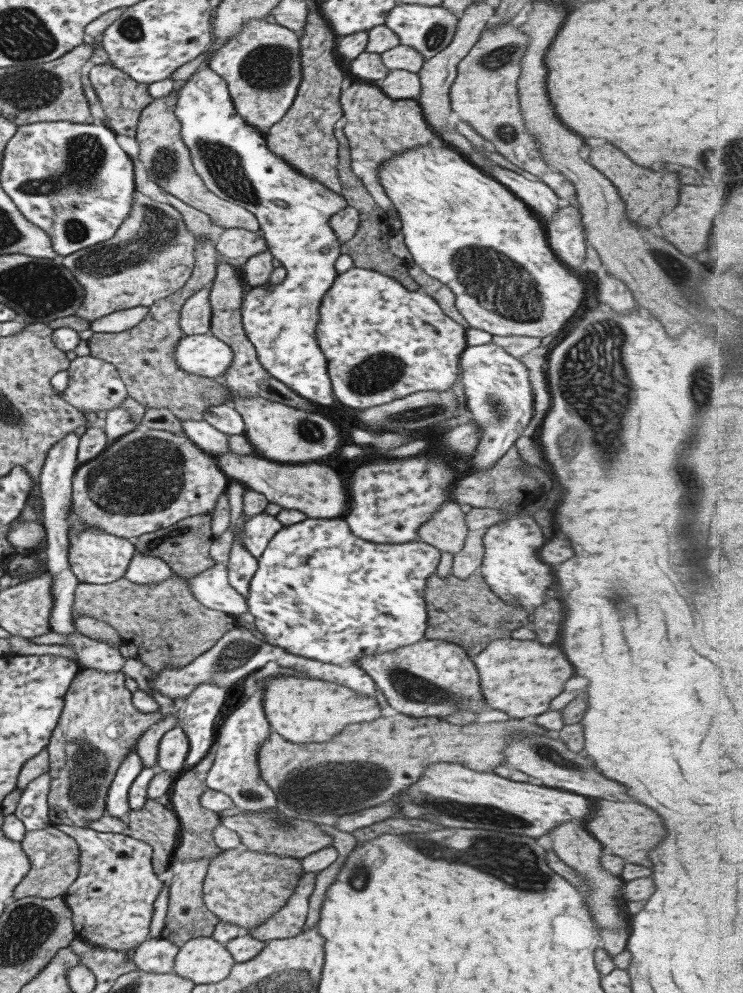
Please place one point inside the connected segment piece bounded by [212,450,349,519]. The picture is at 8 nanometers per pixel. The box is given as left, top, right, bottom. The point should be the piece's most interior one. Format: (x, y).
(311, 488)

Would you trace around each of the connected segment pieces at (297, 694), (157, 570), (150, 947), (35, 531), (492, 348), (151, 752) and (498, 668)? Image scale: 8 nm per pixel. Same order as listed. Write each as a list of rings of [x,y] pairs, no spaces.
[[[278,674],[265,683],[263,707],[271,730],[296,744],[328,742],[350,724],[382,717],[376,697],[360,696],[334,682]]]
[[[135,551],[132,562],[124,574],[124,579],[140,586],[156,586],[156,584],[160,584],[172,576],[180,578],[160,558],[142,556],[138,551]]]
[[[156,934],[135,949],[133,963],[138,969],[166,974],[173,971],[179,946],[173,940],[166,940]]]
[[[14,520],[8,526],[8,540],[18,554],[34,551],[41,542],[47,544],[47,532],[43,525],[32,520]]]
[[[492,342],[467,346],[459,357],[459,374],[466,395],[465,406],[481,430],[477,449],[470,460],[472,470],[479,474],[487,471],[523,435],[533,415],[533,390],[526,366]]]
[[[176,710],[173,715],[160,718],[160,722],[153,724],[140,738],[135,751],[138,753],[143,766],[155,768],[159,751],[160,739],[172,728],[178,726]]]
[[[511,636],[493,640],[472,660],[480,673],[480,688],[486,704],[506,712],[512,719],[527,720],[548,711],[550,701],[564,691],[564,685],[575,672],[562,650]]]

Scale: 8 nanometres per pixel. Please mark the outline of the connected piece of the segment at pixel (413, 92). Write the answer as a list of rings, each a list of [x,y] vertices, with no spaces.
[[[398,69],[390,70],[389,74],[377,85],[390,99],[417,101],[421,94],[421,81],[418,73]]]

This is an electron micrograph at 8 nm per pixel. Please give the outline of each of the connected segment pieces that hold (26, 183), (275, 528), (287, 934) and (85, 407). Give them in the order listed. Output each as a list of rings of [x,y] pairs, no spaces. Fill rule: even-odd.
[[[68,121],[32,123],[19,126],[18,132],[10,138],[3,152],[1,185],[4,192],[11,196],[11,200],[16,204],[16,208],[20,210],[21,214],[50,235],[53,249],[57,252],[57,256],[60,255],[61,257],[68,256],[77,250],[88,248],[88,246],[92,246],[93,244],[110,240],[110,238],[115,235],[118,227],[130,215],[132,211],[132,200],[136,191],[132,160],[130,156],[120,148],[120,144],[117,144],[116,134],[109,129],[106,124],[94,125],[94,123],[92,123],[83,125]]]
[[[260,513],[249,517],[239,534],[239,539],[246,551],[250,551],[254,559],[262,556],[272,537],[283,527],[283,524],[269,514]]]
[[[315,872],[305,873],[286,906],[255,928],[246,928],[243,933],[250,934],[265,943],[276,939],[292,938],[300,934],[306,924],[308,902],[314,892],[316,875]]]
[[[88,356],[76,357],[71,360],[70,366],[64,372],[67,378],[67,387],[61,395],[72,406],[75,406],[81,413],[96,412],[97,410],[112,410],[118,406],[127,396],[127,388],[120,378],[116,367],[105,359]]]

